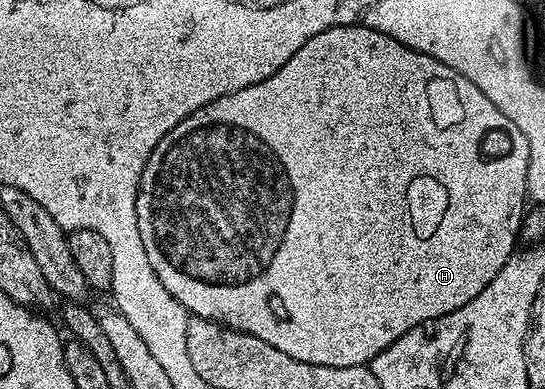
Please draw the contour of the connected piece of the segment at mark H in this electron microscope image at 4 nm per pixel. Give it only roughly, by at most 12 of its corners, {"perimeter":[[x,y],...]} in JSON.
{"perimeter":[[312,35],[138,184],[187,314],[369,365],[516,251],[528,139]]}

